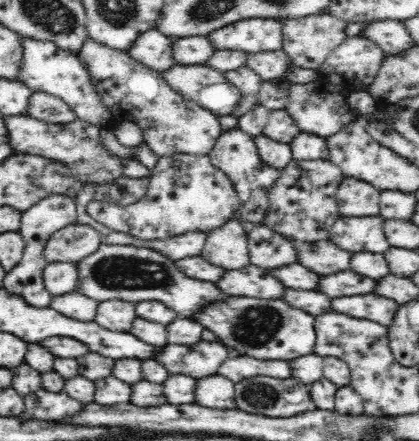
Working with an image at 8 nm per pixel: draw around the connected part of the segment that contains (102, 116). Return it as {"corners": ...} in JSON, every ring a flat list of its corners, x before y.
{"corners":[[21,36,21,51,23,60,19,66,17,80,33,92,44,92,61,98,71,107,76,119,93,125,106,125,113,117,109,109,103,105,101,97,95,93,89,71,85,69,76,53,63,50,52,40,35,40,27,36]]}

